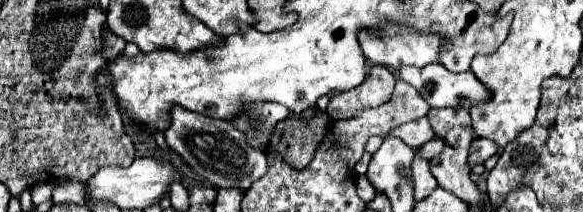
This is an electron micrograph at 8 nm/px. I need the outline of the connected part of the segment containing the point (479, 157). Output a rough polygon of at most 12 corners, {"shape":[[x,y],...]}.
{"shape":[[473,139],[467,165],[485,163],[499,151],[493,141]]}

